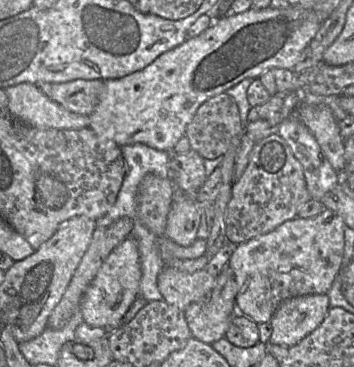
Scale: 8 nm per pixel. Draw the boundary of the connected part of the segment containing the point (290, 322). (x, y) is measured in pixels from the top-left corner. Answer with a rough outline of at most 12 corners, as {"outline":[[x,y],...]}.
{"outline":[[327,294],[284,300],[268,343],[298,344],[322,323]]}

